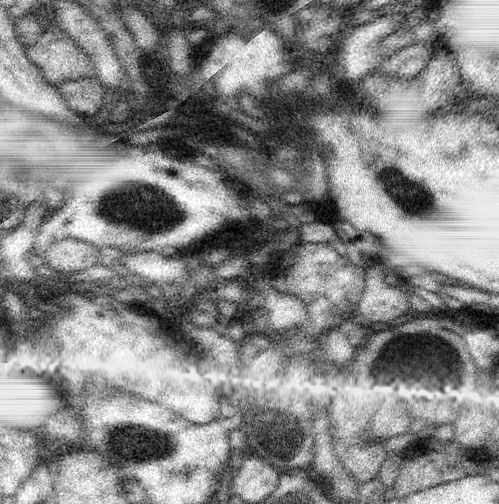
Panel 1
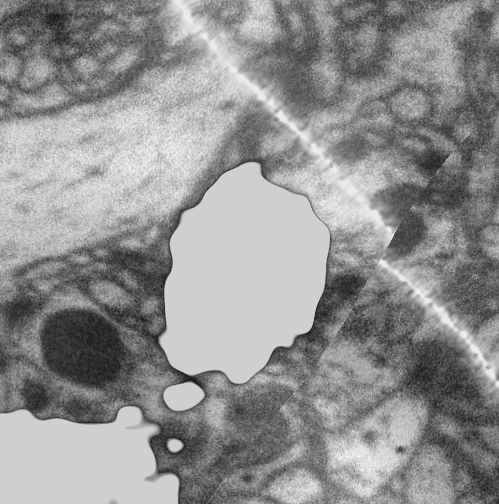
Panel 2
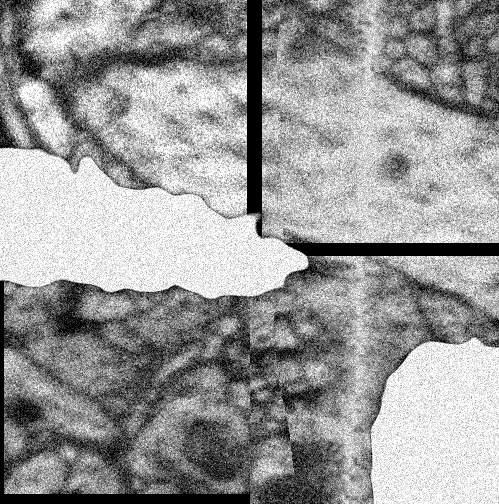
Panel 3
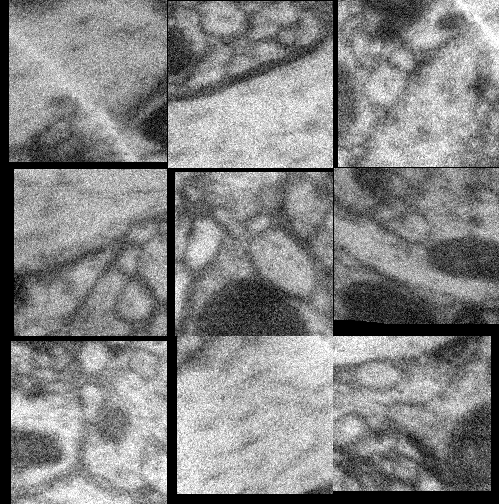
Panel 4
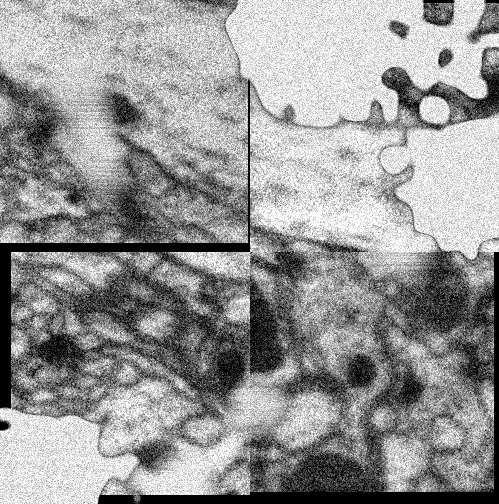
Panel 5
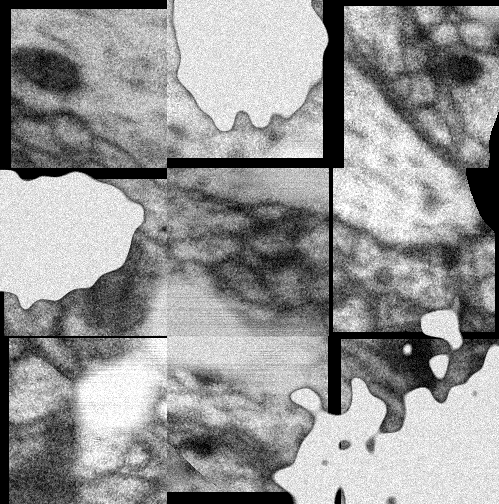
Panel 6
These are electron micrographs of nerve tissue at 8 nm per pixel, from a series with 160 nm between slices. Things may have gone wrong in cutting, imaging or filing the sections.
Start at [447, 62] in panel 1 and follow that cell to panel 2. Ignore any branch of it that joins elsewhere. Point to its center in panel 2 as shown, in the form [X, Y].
[52, 95]

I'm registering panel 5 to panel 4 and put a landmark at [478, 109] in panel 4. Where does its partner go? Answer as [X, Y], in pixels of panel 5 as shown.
[285, 274]

